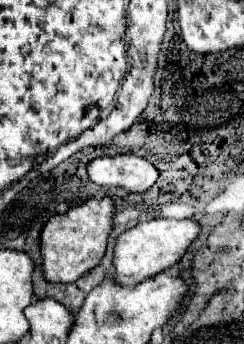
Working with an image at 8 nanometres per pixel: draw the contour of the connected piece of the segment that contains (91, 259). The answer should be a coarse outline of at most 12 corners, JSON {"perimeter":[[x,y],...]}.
{"perimeter":[[91,198],[41,230],[43,274],[75,282],[105,254],[115,206]]}

